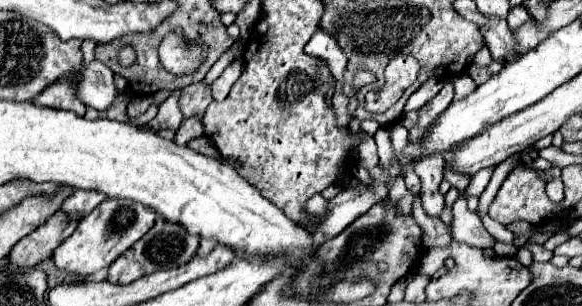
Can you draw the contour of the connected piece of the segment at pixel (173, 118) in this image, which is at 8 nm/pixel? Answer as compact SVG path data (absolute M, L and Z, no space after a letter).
M181 89L174 90L171 95L160 105L159 114L147 124L149 130L161 130L161 128L179 128L181 114L179 114L178 100Z

